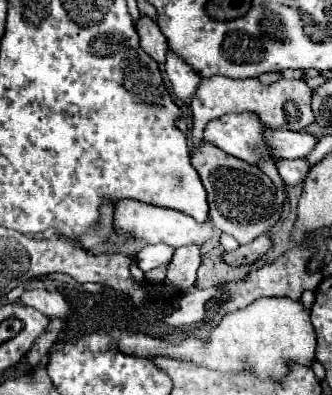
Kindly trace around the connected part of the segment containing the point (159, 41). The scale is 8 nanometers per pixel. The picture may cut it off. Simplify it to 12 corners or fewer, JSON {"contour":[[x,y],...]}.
{"contour":[[140,20],[140,46],[162,64],[168,48],[154,20]]}

